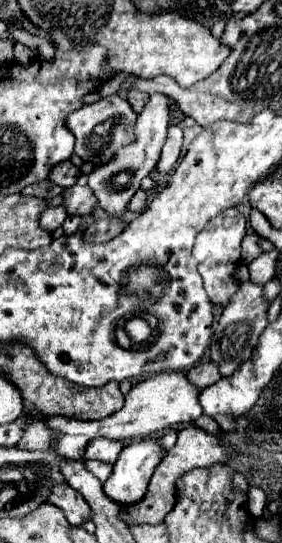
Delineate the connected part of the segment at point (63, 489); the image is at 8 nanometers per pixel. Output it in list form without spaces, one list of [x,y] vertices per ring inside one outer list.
[[[54,484],[46,502],[64,510],[64,514],[72,526],[80,526],[82,522],[92,518],[92,510],[86,504],[86,500],[68,484]]]

